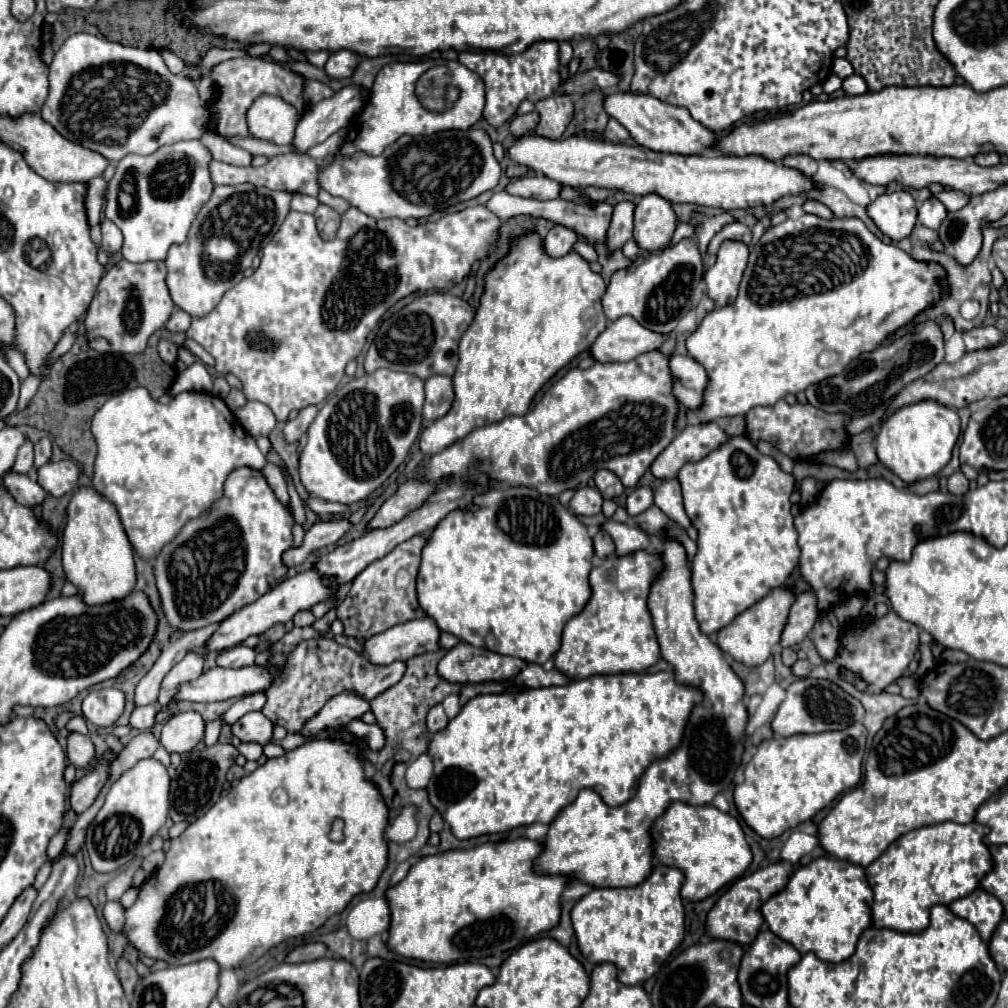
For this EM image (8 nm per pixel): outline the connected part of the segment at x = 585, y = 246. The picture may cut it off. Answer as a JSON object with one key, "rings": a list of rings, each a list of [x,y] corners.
{"rings":[[[576,242],[576,244],[574,244],[574,250],[576,250],[584,260],[588,260],[588,262],[596,262],[596,260],[598,260],[598,254],[596,254],[594,246],[588,244],[588,242]]]}

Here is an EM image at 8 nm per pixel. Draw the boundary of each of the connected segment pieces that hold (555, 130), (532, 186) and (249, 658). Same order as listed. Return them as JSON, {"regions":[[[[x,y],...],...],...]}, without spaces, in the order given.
{"regions":[[[[552,94],[550,98],[536,102],[536,110],[540,114],[536,134],[556,140],[564,134],[566,126],[570,124],[574,106],[568,94]]],[[[532,176],[532,178],[518,178],[512,180],[506,192],[514,196],[524,196],[524,198],[536,198],[536,200],[554,200],[562,192],[562,184],[556,180],[550,180],[546,176]]],[[[238,644],[234,648],[228,648],[228,650],[220,652],[218,658],[216,658],[216,664],[224,666],[224,668],[242,668],[242,666],[254,664],[254,656],[256,656],[254,648]]]]}

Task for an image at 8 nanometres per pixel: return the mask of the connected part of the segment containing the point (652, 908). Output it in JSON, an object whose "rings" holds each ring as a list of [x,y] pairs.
{"rings":[[[656,864],[652,868],[652,874],[638,886],[632,888],[594,888],[586,896],[582,896],[570,916],[578,938],[578,948],[582,956],[592,962],[612,962],[618,970],[618,980],[626,986],[640,984],[648,980],[652,974],[656,974],[662,966],[662,962],[670,956],[674,948],[684,940],[684,906],[680,898],[680,886],[682,886],[684,874],[678,868]]]}

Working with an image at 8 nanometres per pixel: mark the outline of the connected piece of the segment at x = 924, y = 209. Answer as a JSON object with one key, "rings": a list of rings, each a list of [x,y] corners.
{"rings":[[[928,198],[918,204],[918,222],[924,224],[926,228],[934,228],[934,230],[940,228],[944,216],[946,216],[946,208],[936,198]]]}

